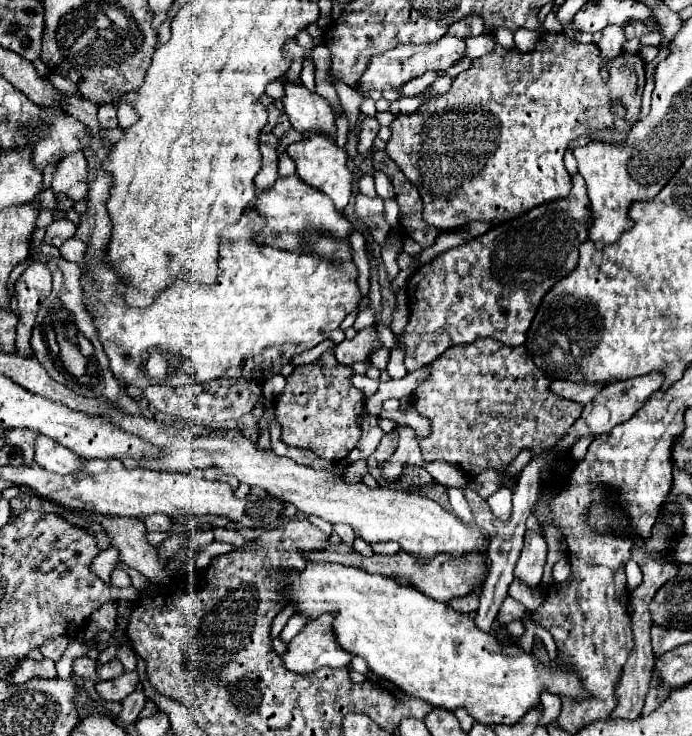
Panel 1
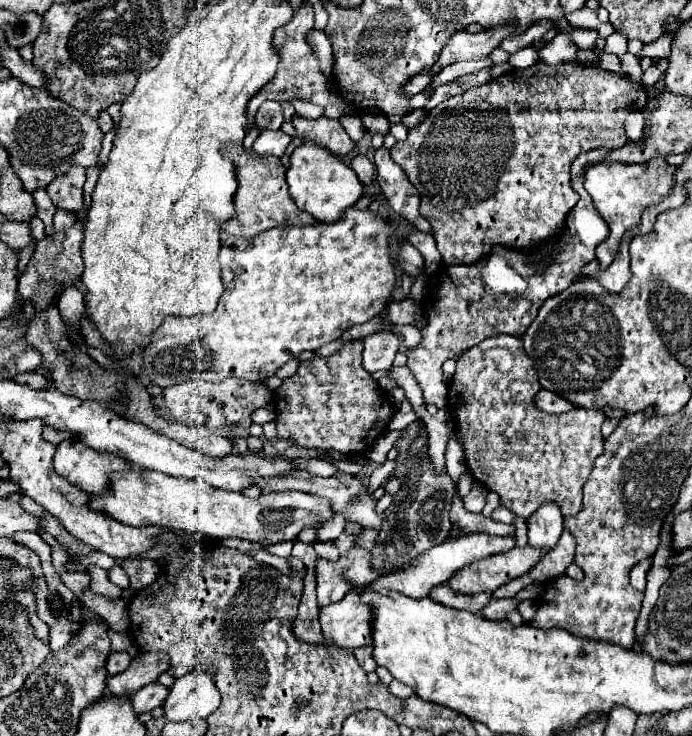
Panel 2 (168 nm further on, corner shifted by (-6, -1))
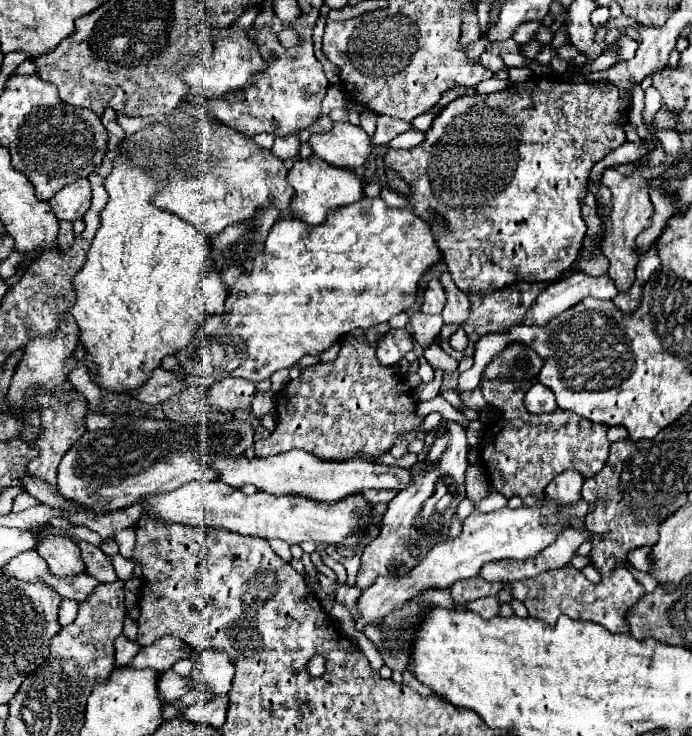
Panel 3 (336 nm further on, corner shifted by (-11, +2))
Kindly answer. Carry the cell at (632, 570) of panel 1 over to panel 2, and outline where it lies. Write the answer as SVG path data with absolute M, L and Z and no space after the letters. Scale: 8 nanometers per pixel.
M647 558L647 562L635 564L633 570L631 570L631 584L633 584L639 592L645 590L645 574L647 574L649 566L651 566L651 558Z

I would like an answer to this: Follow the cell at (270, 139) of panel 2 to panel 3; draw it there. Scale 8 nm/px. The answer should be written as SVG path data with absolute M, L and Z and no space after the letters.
M286 135L286 137L276 137L272 153L280 159L290 159L300 153L300 139L296 135Z

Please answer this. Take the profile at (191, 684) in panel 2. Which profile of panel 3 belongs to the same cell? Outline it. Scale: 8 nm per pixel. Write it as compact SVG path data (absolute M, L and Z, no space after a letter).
M204 649L194 661L192 675L196 673L198 673L198 679L196 679L198 691L208 689L212 697L230 693L232 679L234 679L234 665L228 653L218 649Z

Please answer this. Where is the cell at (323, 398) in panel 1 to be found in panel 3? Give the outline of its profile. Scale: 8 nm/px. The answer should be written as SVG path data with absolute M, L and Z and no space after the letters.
M380 323L380 327L372 327L372 331L352 331L348 333L344 339L342 339L342 347L340 347L340 355L336 361L332 363L318 363L318 365L312 365L312 367L306 367L298 379L290 381L278 395L276 395L276 429L270 433L268 439L262 439L256 443L256 457L270 457L270 455L278 455L278 453L284 453L284 451L290 451L290 449L302 449L302 451L308 451L312 453L314 457L318 459L324 459L324 461L348 461L348 459L354 459L356 455L368 455L368 457L382 457L386 453L390 453L396 437L404 435L404 433L410 433L414 429L418 429L424 421L424 417L416 415L416 399L412 397L412 387L406 385L406 379L402 379L392 367L386 367L378 361L376 357L376 343L380 341L380 337L384 337L386 333L390 331L390 325L388 323Z

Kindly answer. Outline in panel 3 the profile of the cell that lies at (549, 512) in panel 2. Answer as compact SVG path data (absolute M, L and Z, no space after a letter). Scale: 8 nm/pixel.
M574 469L564 471L556 479L552 479L552 483L546 487L546 499L554 499L562 505L576 503L582 499L580 497L582 483L584 483L584 477L578 471Z

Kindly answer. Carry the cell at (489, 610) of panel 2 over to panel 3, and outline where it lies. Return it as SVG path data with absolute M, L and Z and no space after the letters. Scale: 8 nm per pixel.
M496 597L476 599L476 601L472 601L472 603L466 603L466 605L464 605L464 609L478 613L482 619L492 619L492 617L496 617L496 615L498 615L498 607L500 607L500 603L498 603L498 599L496 599Z

